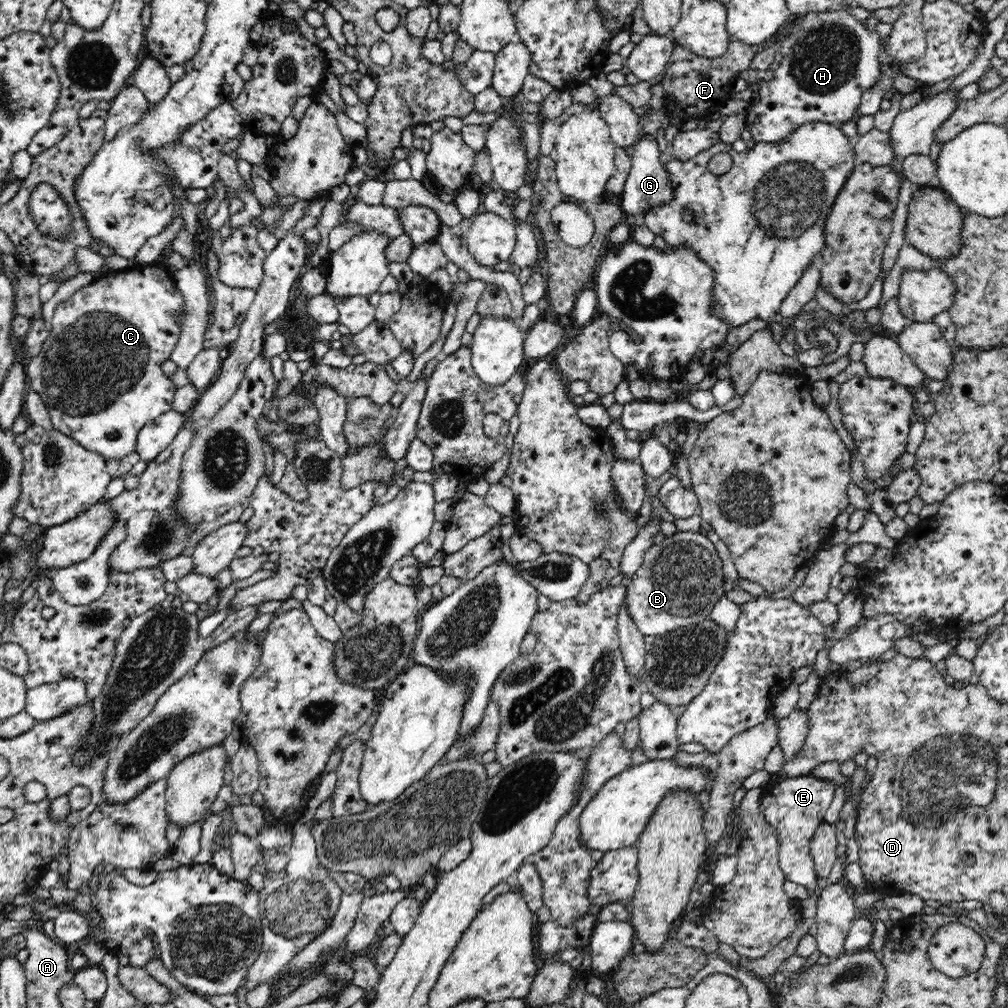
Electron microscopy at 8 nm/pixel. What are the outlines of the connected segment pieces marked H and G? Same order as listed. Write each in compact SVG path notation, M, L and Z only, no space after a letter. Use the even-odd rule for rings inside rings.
M846 5L838 6L833 10L828 12L818 12L810 13L806 16L800 17L792 30L792 34L788 34L782 42L777 45L777 48L782 52L782 59L780 60L780 65L773 72L774 76L768 81L759 81L758 85L755 87L757 92L756 100L748 105L745 112L746 126L750 129L754 140L757 142L778 142L786 136L791 135L796 129L799 129L803 124L806 123L828 123L834 126L841 126L844 123L849 123L850 121L856 121L862 114L859 114L859 104L864 92L872 88L881 77L881 70L878 66L878 51L880 50L879 36L876 30L868 29L866 22L858 21L850 12L850 7Z
M642 134L634 143L632 150L631 171L621 192L621 209L628 216L644 215L656 207L665 207L674 198L675 184L671 180L671 172L666 170L666 164L660 160L661 151L652 135Z

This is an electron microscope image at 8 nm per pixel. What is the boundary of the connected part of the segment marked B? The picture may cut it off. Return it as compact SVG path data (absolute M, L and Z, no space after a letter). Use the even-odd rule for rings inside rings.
M678 531L659 544L654 543L630 579L624 600L643 636L661 636L710 618L712 609L725 595L724 583L728 578L722 566L716 546L704 533Z

